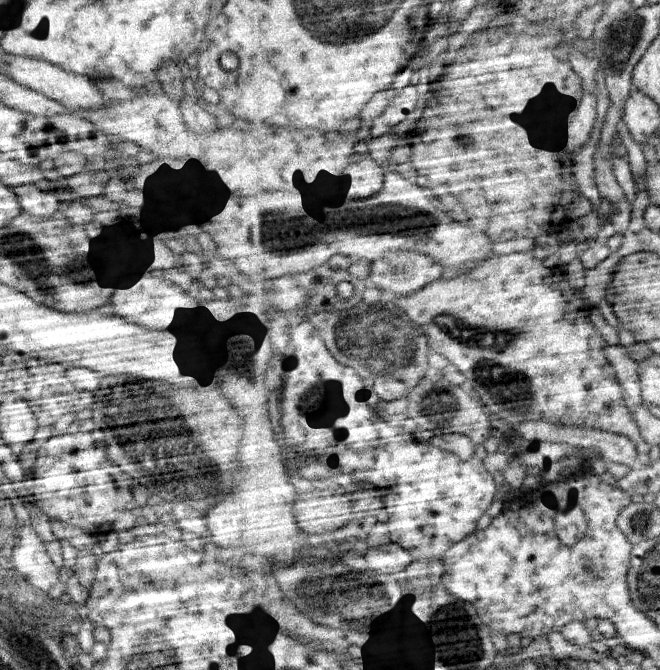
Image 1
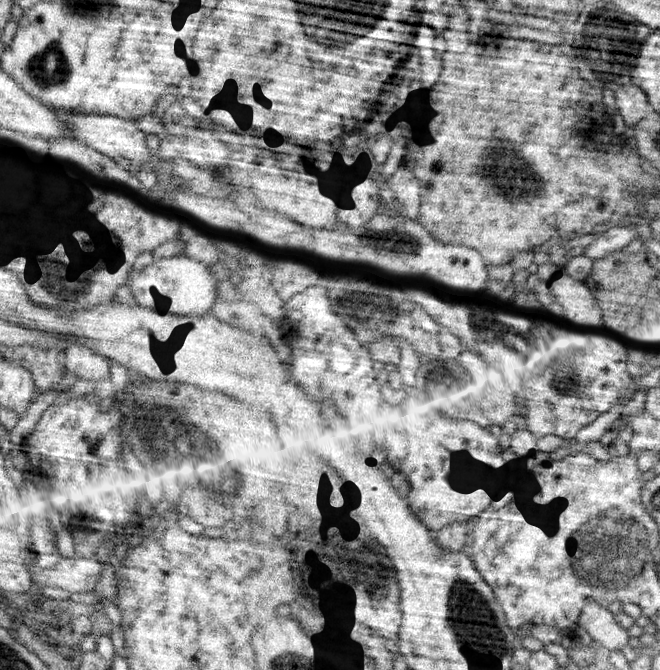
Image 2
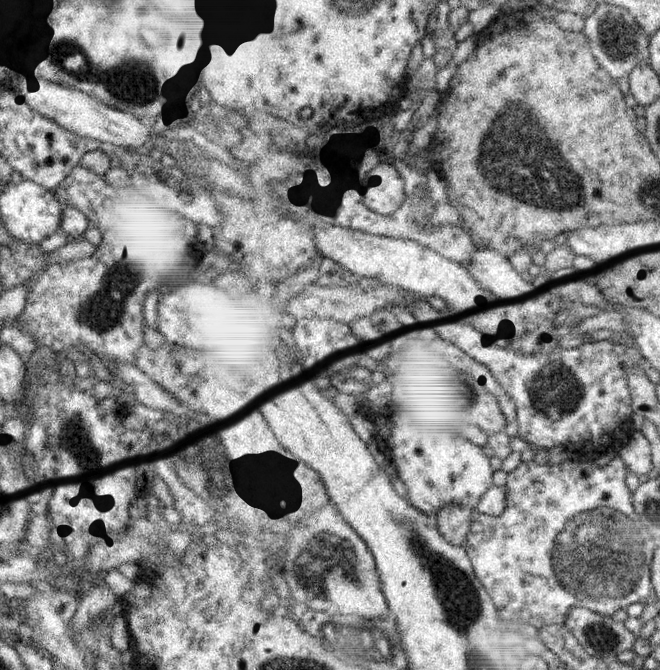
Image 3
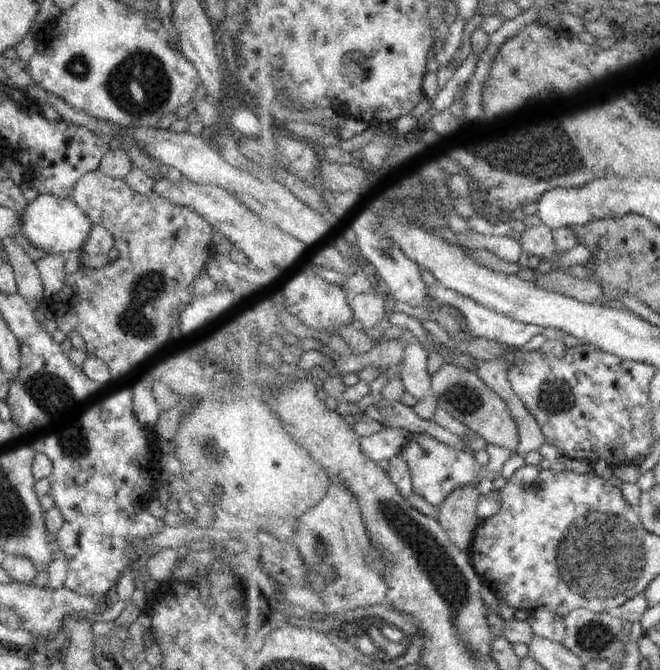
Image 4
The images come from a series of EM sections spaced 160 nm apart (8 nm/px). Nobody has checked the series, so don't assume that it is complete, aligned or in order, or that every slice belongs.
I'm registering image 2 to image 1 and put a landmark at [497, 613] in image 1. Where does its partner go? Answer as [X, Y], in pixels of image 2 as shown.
[506, 601]

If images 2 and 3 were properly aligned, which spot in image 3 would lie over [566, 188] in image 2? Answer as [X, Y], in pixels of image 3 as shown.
[579, 187]

